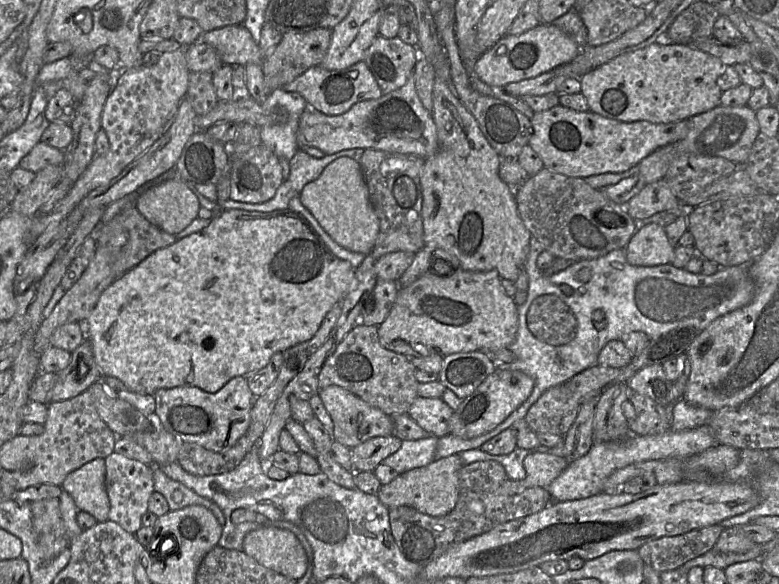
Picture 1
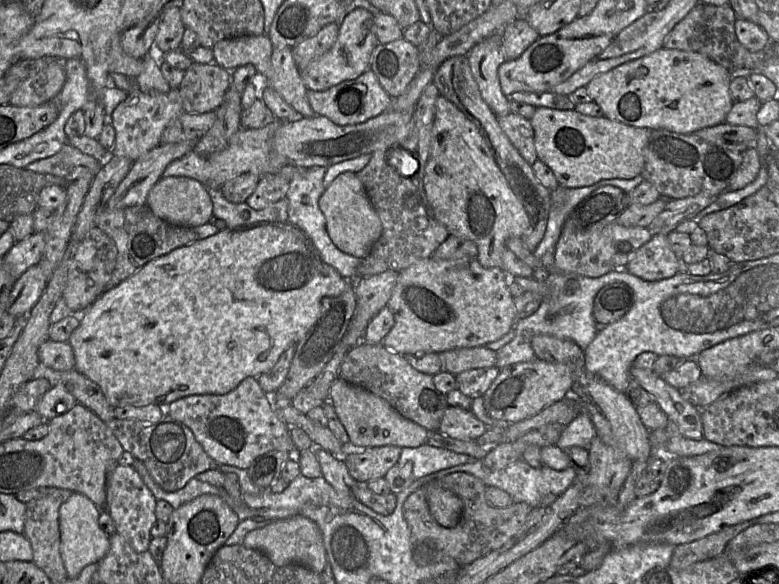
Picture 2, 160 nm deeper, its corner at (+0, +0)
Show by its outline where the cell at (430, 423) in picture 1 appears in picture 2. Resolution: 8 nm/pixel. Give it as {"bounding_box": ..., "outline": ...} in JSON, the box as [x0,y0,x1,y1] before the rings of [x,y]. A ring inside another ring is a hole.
{"bounding_box":[438,406,488,441],"outline":[[[449,406],[438,432],[458,440],[477,441],[487,429],[488,427],[471,411]]]}

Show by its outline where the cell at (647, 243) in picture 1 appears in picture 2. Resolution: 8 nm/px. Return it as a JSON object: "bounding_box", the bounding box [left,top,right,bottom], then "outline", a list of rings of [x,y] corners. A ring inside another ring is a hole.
{"bounding_box":[626,235,681,281],"outline":[[[653,235],[629,260],[626,269],[646,281],[670,278],[681,271],[681,260],[673,252],[667,235]]]}

